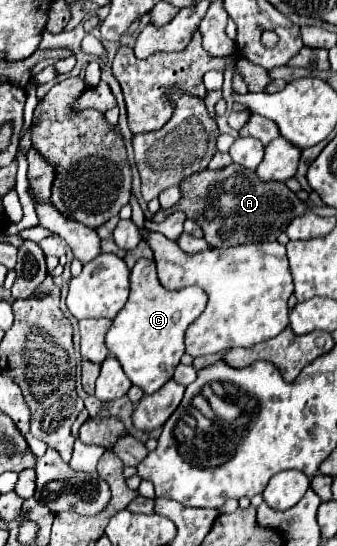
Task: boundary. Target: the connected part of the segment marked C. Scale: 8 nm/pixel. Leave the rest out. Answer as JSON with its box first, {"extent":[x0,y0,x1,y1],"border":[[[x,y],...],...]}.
{"extent":[106,258,208,394],"border":[[[140,258],[130,270],[130,298],[126,306],[112,320],[106,332],[106,346],[122,364],[132,384],[140,386],[144,394],[160,390],[174,374],[184,354],[186,328],[204,312],[208,296],[198,286],[188,286],[176,292],[166,290],[156,278],[152,260]]]}

